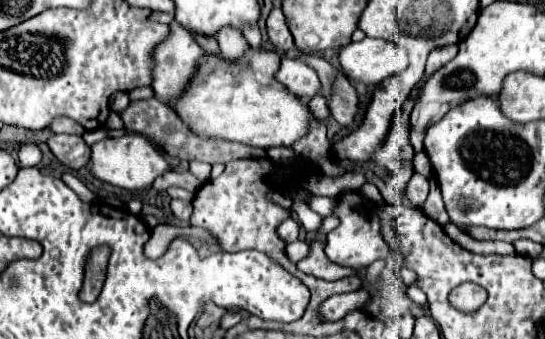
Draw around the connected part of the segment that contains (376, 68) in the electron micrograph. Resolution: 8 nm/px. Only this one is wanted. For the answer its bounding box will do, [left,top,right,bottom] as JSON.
[339,38,407,84]

